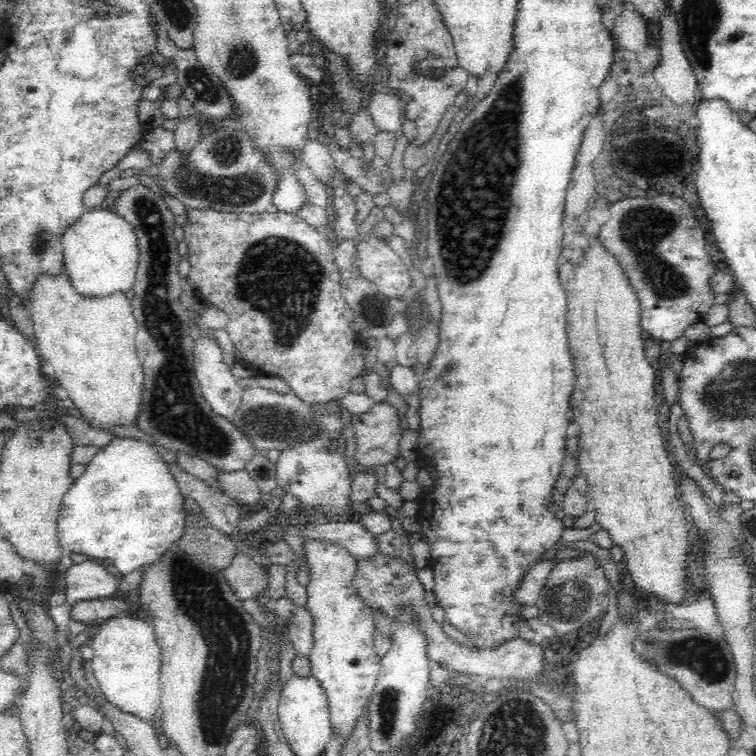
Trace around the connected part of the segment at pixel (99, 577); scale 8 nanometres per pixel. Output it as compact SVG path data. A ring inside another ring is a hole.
M95 561L72 564L61 581L61 588L66 593L65 603L74 606L84 600L112 597L118 593L117 579L106 570L106 566Z

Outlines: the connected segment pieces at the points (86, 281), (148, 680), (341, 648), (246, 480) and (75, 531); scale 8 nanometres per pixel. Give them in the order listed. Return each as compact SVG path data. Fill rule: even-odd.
M85 211L62 238L63 266L74 289L82 295L107 295L133 288L139 261L139 248L134 227L118 212Z
M130 616L113 617L87 643L94 651L92 672L105 698L132 717L151 721L161 703L161 650L152 622Z
M302 535L302 547L310 583L305 587L305 606L314 622L313 645L308 656L310 670L328 695L332 730L347 737L368 704L381 669L381 658L373 647L373 613L354 588L359 562L336 542L306 535Z
M246 469L236 472L224 472L220 470L218 477L223 485L224 494L231 498L238 498L245 506L256 506L263 503L263 491L252 480Z
M113 437L88 462L86 470L62 496L57 537L64 553L108 559L122 575L157 562L172 544L184 537L189 513L170 465L150 444L134 438Z

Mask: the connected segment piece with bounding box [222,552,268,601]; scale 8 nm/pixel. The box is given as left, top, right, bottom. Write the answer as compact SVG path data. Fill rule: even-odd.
M239 554L234 558L232 565L222 571L236 591L236 596L243 601L261 593L264 587L268 587L266 572L260 569L260 565L252 561L246 555Z

